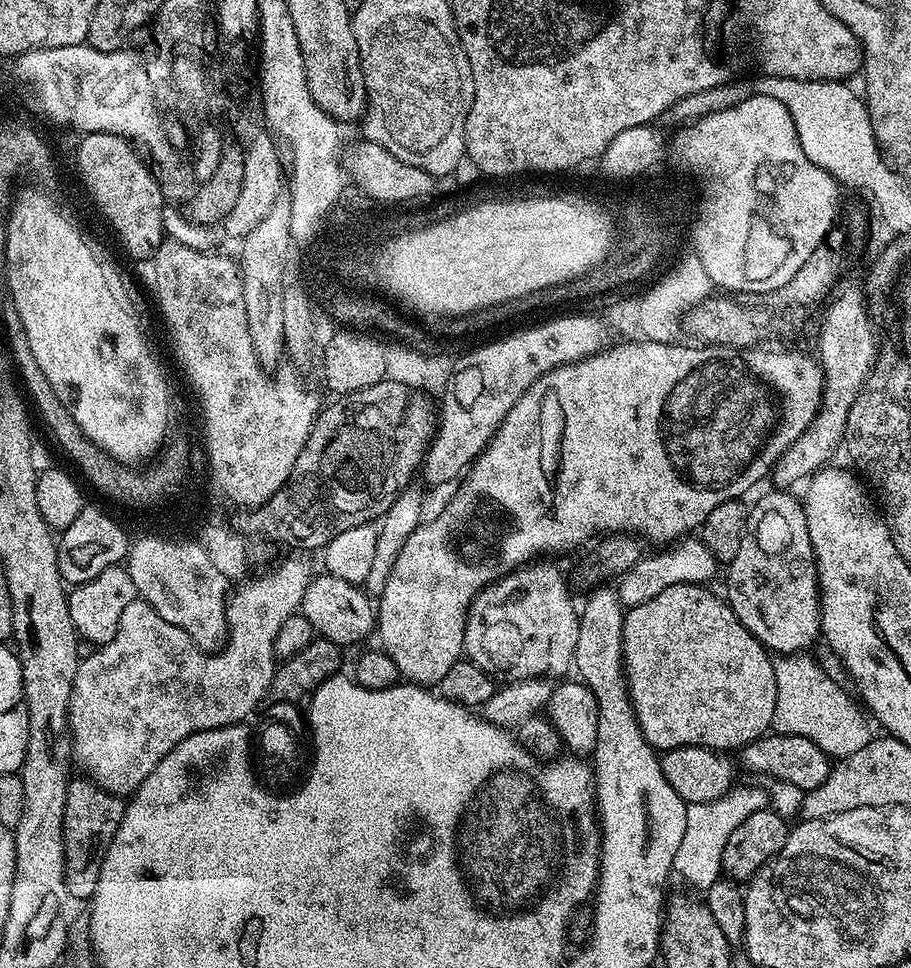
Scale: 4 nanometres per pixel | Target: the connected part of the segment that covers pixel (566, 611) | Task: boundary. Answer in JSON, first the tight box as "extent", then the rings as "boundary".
{"extent":[464,562,580,681],"boundary":[[[533,562],[525,564],[524,567],[516,569],[516,571],[504,576],[500,580],[495,580],[494,583],[488,584],[482,591],[479,592],[473,599],[472,605],[468,607],[468,617],[464,623],[464,656],[476,664],[482,671],[491,674],[493,677],[501,678],[505,681],[517,681],[524,679],[534,679],[536,677],[560,676],[556,678],[564,678],[567,672],[573,671],[576,663],[576,647],[578,646],[578,630],[580,629],[580,612],[572,605],[572,596],[568,593],[568,584],[564,581],[564,576],[552,564],[544,564],[548,562]]]}

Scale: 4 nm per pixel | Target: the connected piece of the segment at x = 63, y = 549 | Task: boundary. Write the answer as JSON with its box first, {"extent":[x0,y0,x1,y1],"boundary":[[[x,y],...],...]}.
{"extent":[56,506,130,586],"boundary":[[[85,506],[78,518],[74,518],[74,522],[59,533],[56,561],[60,577],[68,586],[90,582],[90,578],[98,578],[102,570],[117,567],[127,557],[129,547],[130,539],[114,517],[107,516],[100,508]]]}

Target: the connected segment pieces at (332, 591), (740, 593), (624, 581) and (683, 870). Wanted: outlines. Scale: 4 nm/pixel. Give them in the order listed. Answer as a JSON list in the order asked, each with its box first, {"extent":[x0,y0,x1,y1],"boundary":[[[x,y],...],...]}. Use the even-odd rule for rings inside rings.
[{"extent":[298,574,377,646],"boundary":[[[327,574],[313,575],[312,581],[306,586],[306,594],[302,598],[298,612],[304,615],[310,622],[317,637],[329,640],[341,646],[347,644],[356,644],[359,640],[364,640],[368,635],[373,635],[374,629],[377,627],[376,613],[377,605],[374,603],[373,597],[364,591],[363,587],[358,584],[346,582],[346,578],[338,578]]]},{"extent":[726,490,821,654],"boundary":[[[771,490],[755,505],[751,505],[748,513],[748,525],[744,531],[742,538],[742,546],[738,546],[738,554],[727,565],[728,568],[728,592],[726,591],[726,599],[728,605],[734,610],[734,614],[742,622],[742,626],[746,626],[748,633],[763,644],[772,654],[804,654],[809,651],[817,643],[818,637],[821,635],[820,630],[820,597],[818,595],[818,575],[816,572],[816,555],[812,549],[810,542],[810,530],[806,526],[806,514],[804,513],[804,505],[799,499],[792,497],[793,493],[788,490]]]},{"extent":[618,538,718,609],"boundary":[[[699,538],[677,540],[663,550],[656,550],[653,556],[641,555],[640,561],[634,566],[630,566],[630,570],[626,570],[623,576],[619,577],[618,591],[621,605],[625,609],[642,606],[642,602],[650,602],[650,598],[662,594],[662,590],[670,590],[670,586],[707,585],[712,582],[708,580],[715,578],[716,568],[718,568],[718,561],[714,558],[714,554],[710,554],[710,550],[704,545],[703,540]]]},{"extent":[672,787,769,890],"boundary":[[[733,787],[724,796],[705,804],[689,804],[686,810],[686,832],[682,834],[682,842],[678,846],[678,854],[674,854],[672,866],[675,875],[681,876],[692,888],[707,890],[714,886],[722,876],[722,850],[726,850],[726,841],[730,834],[750,818],[750,814],[758,814],[758,810],[769,807],[769,793],[760,788]]]}]

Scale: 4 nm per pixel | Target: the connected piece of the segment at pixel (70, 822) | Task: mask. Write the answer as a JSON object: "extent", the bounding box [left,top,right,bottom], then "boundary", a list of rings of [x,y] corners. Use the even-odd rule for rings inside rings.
{"extent":[64,779,126,901],"boundary":[[[73,779],[66,794],[64,815],[64,861],[66,862],[66,890],[73,901],[91,901],[98,886],[98,874],[118,826],[124,817],[126,804],[121,797],[100,788],[92,780]]]}

